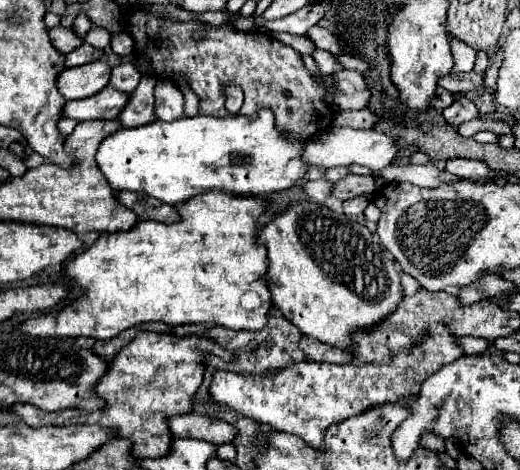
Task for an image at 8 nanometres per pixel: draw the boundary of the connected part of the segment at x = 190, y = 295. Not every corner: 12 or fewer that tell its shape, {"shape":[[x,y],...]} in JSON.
{"shape":[[206,192],[66,264],[84,296],[22,324],[262,330],[262,196]]}

